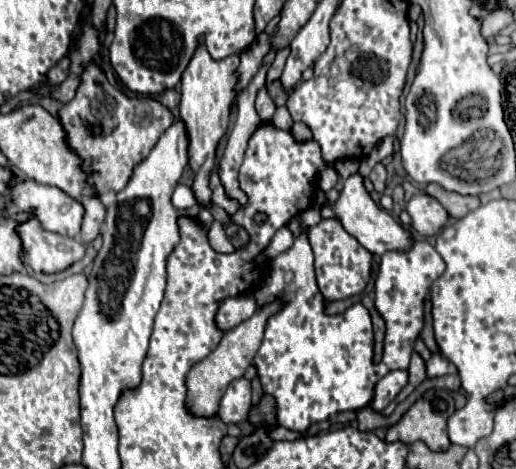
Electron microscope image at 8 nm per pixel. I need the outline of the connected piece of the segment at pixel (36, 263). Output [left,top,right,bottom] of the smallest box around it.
[19,218,85,274]

